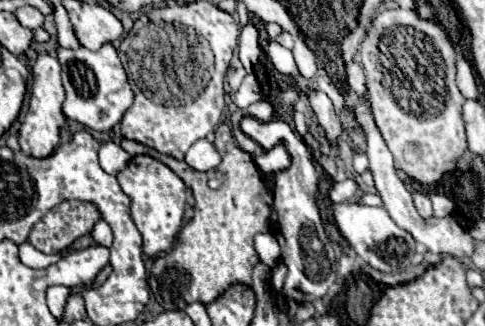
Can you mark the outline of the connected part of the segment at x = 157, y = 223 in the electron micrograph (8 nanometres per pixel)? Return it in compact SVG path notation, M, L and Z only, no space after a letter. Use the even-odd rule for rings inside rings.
M133 156L125 170L117 174L121 190L129 196L129 214L135 222L137 230L143 238L143 254L153 258L161 252L167 252L173 246L173 240L181 228L183 212L185 212L185 198L187 198L187 186L183 180L171 172L163 162L151 158L151 156Z

